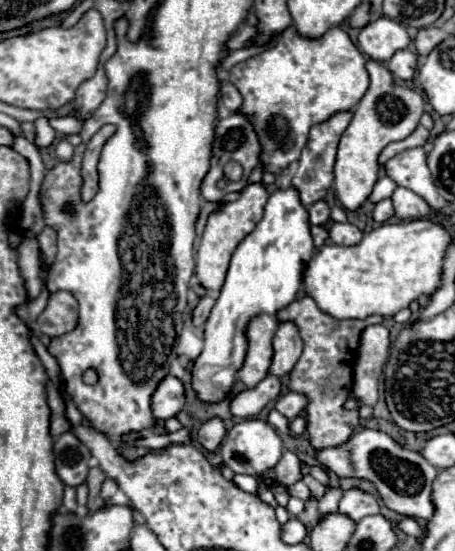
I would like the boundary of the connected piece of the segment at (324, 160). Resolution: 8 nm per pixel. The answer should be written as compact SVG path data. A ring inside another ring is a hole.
M353 110L349 112L337 112L337 116L331 116L329 120L325 120L325 124L315 124L309 132L309 142L303 148L303 154L299 158L299 170L291 182L293 188L299 190L301 194L301 202L305 206L323 200L329 186L333 184L333 164L337 160L337 144L341 134L345 132L345 128L349 126L349 120L353 118Z

